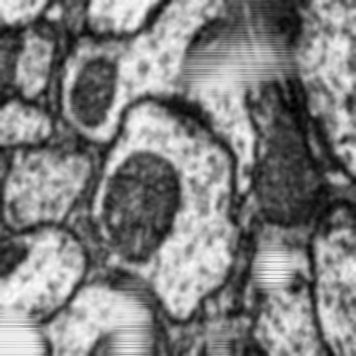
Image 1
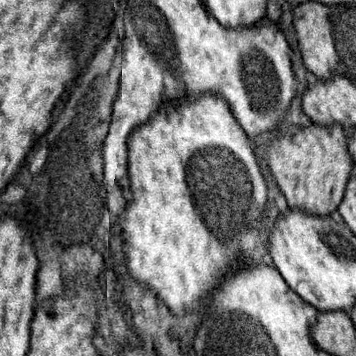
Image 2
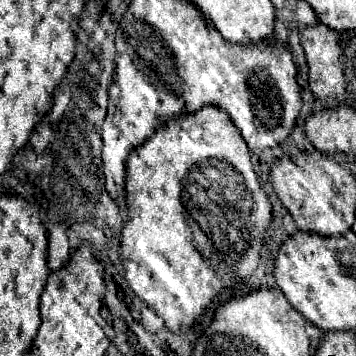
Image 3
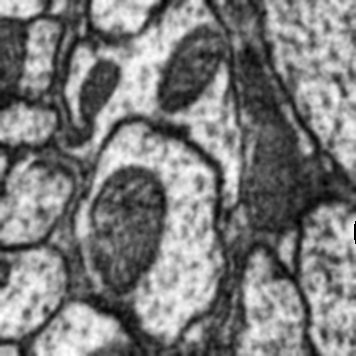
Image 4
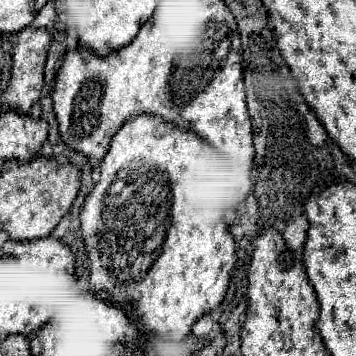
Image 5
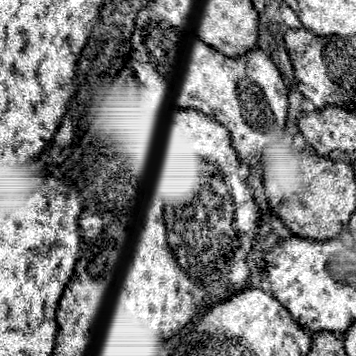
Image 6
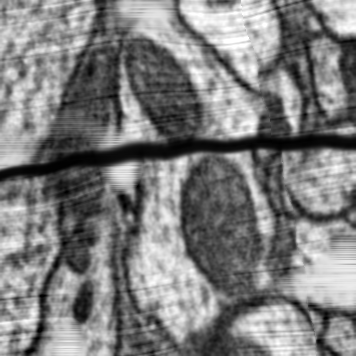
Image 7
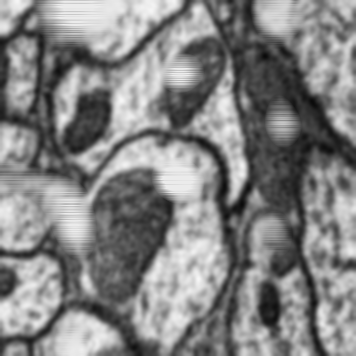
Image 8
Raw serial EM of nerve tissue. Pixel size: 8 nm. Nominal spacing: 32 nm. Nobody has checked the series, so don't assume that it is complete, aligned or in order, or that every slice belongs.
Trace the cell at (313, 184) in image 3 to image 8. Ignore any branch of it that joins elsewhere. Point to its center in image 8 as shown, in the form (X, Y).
(16, 218)

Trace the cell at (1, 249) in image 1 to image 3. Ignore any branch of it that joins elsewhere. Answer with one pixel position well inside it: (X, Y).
(336, 284)

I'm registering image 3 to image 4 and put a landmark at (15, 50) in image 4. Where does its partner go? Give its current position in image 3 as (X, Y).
(350, 59)

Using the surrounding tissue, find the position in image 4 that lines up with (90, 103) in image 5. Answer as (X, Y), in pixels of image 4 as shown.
(100, 94)

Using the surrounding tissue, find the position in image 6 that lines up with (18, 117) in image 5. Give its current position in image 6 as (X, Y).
(325, 108)

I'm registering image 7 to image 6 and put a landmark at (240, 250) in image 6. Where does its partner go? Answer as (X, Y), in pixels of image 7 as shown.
(259, 253)

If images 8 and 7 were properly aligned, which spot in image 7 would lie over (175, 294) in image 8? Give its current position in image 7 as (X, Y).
(174, 293)

